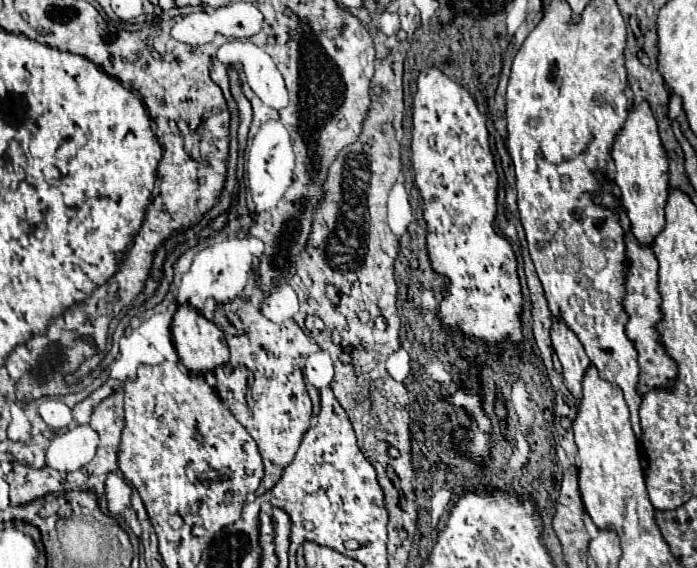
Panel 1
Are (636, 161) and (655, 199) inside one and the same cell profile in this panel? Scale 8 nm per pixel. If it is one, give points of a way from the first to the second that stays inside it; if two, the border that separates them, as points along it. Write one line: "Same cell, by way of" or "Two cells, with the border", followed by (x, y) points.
Same cell, by way of (643, 180)

